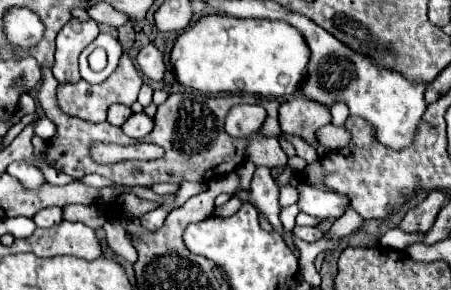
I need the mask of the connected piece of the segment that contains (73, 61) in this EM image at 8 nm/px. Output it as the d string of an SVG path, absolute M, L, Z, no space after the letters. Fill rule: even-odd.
M71 18L63 30L57 36L57 52L55 52L55 62L53 62L53 74L55 78L65 84L65 82L77 82L79 76L79 54L81 50L95 40L99 34L99 24L95 20L81 22L77 18Z

